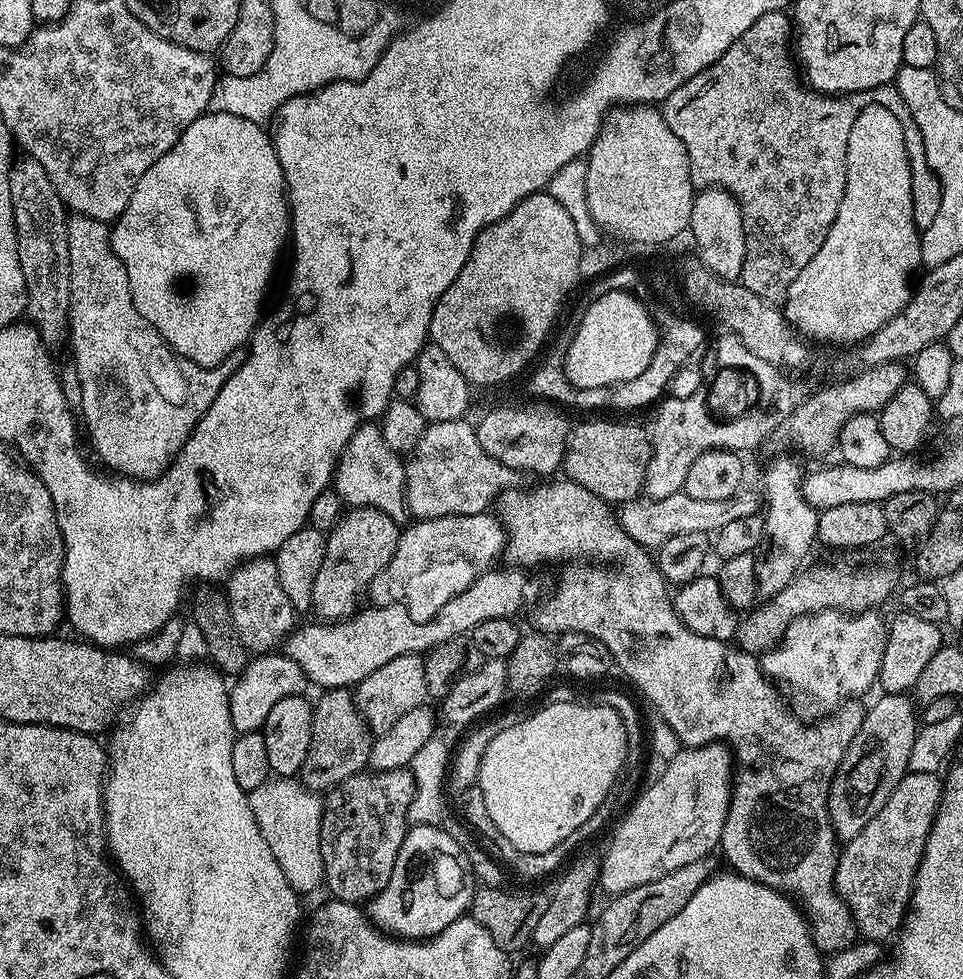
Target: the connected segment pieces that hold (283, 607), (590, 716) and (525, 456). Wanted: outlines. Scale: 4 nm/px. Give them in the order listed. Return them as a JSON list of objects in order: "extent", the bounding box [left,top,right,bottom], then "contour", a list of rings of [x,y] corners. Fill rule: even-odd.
[{"extent":[226,556,298,653],"contour":[[[256,556],[253,560],[241,562],[228,577],[226,587],[226,601],[233,615],[234,626],[249,653],[275,653],[298,624],[298,613],[290,598],[286,598],[286,590],[282,590],[278,582],[275,559]]]},{"extent":[478,700,626,854],"contour":[[[568,700],[561,704],[548,704],[541,712],[533,711],[518,726],[503,729],[486,747],[478,781],[486,814],[490,814],[491,821],[515,849],[526,854],[550,851],[598,810],[623,768],[626,752],[623,720],[610,706],[587,702],[571,704]]]},{"extent":[474,408,570,478],"contour":[[[492,408],[480,421],[475,421],[474,427],[482,450],[513,472],[533,472],[536,476],[544,476],[540,478],[548,478],[561,471],[570,424],[558,413],[539,412],[536,408]]]}]

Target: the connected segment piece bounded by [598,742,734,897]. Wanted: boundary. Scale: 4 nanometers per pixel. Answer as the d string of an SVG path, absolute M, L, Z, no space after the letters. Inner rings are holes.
M703 744L697 748L681 747L674 758L663 765L660 777L631 801L624 813L624 821L616 828L608 849L604 852L598 877L599 887L608 891L609 897L620 896L646 882L654 882L667 872L686 866L686 862L705 859L711 848L720 843L722 826L728 817L728 803L732 797L734 783L734 753L727 744Z

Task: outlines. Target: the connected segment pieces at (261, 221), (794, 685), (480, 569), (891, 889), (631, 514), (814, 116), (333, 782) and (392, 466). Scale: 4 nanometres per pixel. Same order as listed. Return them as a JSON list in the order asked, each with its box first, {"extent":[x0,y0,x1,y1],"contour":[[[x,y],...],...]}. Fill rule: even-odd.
[{"extent":[110,112,290,368],"contour":[[[205,112],[194,122],[190,122],[190,126],[186,126],[186,130],[178,138],[178,142],[174,142],[174,146],[170,146],[170,150],[166,150],[166,154],[162,154],[162,158],[158,158],[158,162],[154,162],[154,166],[150,166],[150,170],[146,170],[142,178],[138,178],[138,186],[134,186],[130,202],[126,202],[126,210],[110,228],[112,249],[114,254],[118,254],[122,266],[126,266],[126,278],[130,282],[132,301],[138,314],[142,314],[142,318],[150,322],[153,333],[167,344],[181,361],[193,360],[199,368],[217,368],[229,356],[239,353],[247,345],[256,330],[256,325],[262,319],[262,313],[265,311],[264,299],[267,298],[268,287],[276,276],[276,263],[280,260],[280,251],[283,248],[285,251],[286,241],[290,236],[288,194],[284,186],[282,166],[278,162],[272,136],[264,131],[261,125],[246,118],[238,118],[234,114]]]},{"extent":[763,608,888,717],"contour":[[[825,608],[822,612],[810,612],[806,616],[799,616],[784,631],[784,639],[775,648],[769,648],[763,653],[764,675],[787,693],[791,707],[801,717],[827,717],[835,712],[845,700],[863,697],[863,692],[871,684],[877,683],[882,654],[888,637],[888,624],[878,613],[879,611],[876,610],[865,610],[849,614],[834,608]]]},{"extent":[366,512,506,618],"contour":[[[479,512],[473,516],[443,516],[433,520],[416,520],[409,523],[400,533],[400,541],[394,550],[394,558],[374,577],[366,593],[375,607],[405,604],[413,613],[427,618],[436,615],[450,598],[462,594],[470,582],[474,582],[493,567],[496,559],[506,552],[506,533],[503,523],[495,515]]]},{"extent":[836,772,943,940],"contour":[[[909,772],[898,782],[894,794],[886,798],[886,806],[862,826],[860,833],[847,841],[839,849],[836,861],[836,893],[848,904],[853,918],[856,920],[856,930],[861,937],[868,940],[888,940],[899,933],[900,925],[904,922],[904,914],[912,902],[912,887],[916,881],[916,871],[922,862],[922,854],[926,846],[926,838],[936,820],[940,808],[943,779],[939,773]]]},{"extent":[618,490,762,550],"contour":[[[683,490],[670,494],[670,498],[649,500],[637,498],[628,501],[619,509],[618,519],[620,525],[644,548],[658,550],[674,534],[694,534],[706,532],[715,534],[722,530],[722,526],[730,522],[738,522],[738,518],[750,518],[757,515],[762,508],[762,496],[759,491],[741,491],[730,498],[722,498],[718,502],[706,502],[702,498],[690,498],[690,494]]]},{"extent":[662,11,927,302],"contour":[[[783,11],[762,14],[762,18],[755,20],[750,26],[750,30],[746,30],[746,34],[739,36],[728,47],[726,54],[722,54],[718,58],[718,62],[714,62],[710,66],[706,66],[706,70],[694,74],[694,78],[690,78],[682,86],[678,86],[678,90],[674,90],[674,94],[670,94],[662,102],[666,126],[670,126],[670,130],[674,130],[674,134],[682,142],[682,146],[688,155],[690,178],[693,185],[697,189],[726,189],[738,202],[738,206],[742,210],[742,222],[744,223],[744,233],[746,234],[746,262],[742,266],[739,283],[744,284],[746,290],[758,294],[758,298],[773,302],[783,301],[784,295],[790,290],[790,282],[794,282],[794,278],[798,278],[799,272],[802,271],[802,266],[806,266],[806,262],[810,262],[810,258],[814,258],[814,254],[818,254],[818,246],[822,246],[822,242],[826,242],[826,234],[838,214],[838,206],[842,206],[842,194],[846,190],[846,150],[850,142],[850,126],[854,126],[854,118],[858,118],[858,114],[862,114],[862,110],[866,106],[871,104],[886,106],[886,110],[890,110],[894,114],[894,118],[898,118],[898,122],[904,124],[904,141],[906,142],[906,150],[909,156],[913,152],[920,152],[920,166],[927,162],[922,134],[919,132],[918,126],[915,125],[910,110],[904,105],[903,98],[899,96],[899,90],[892,84],[884,84],[880,88],[866,90],[865,92],[849,92],[839,96],[827,96],[825,92],[813,92],[811,88],[805,86],[794,64],[794,69],[792,69],[791,63],[793,64],[793,61],[790,59],[789,17]]]},{"extent":[298,688,374,794],"contour":[[[330,688],[319,693],[310,726],[310,750],[298,776],[309,792],[327,794],[346,778],[357,776],[368,768],[374,733],[356,708],[356,697],[349,689]]]},{"extent":[334,423,409,522],"contour":[[[379,423],[363,424],[344,448],[334,473],[334,491],[341,501],[357,508],[373,508],[382,510],[391,520],[404,522],[409,519],[408,503],[404,497],[405,461],[401,453],[390,450],[386,446],[386,438],[382,434]]]}]

